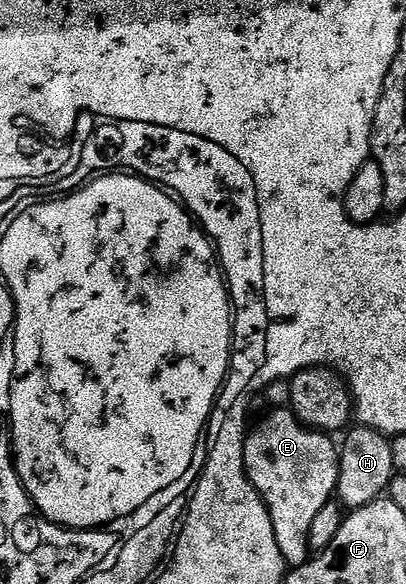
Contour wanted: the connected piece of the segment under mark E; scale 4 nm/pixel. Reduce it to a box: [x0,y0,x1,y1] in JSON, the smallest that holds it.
[244,408,340,567]

